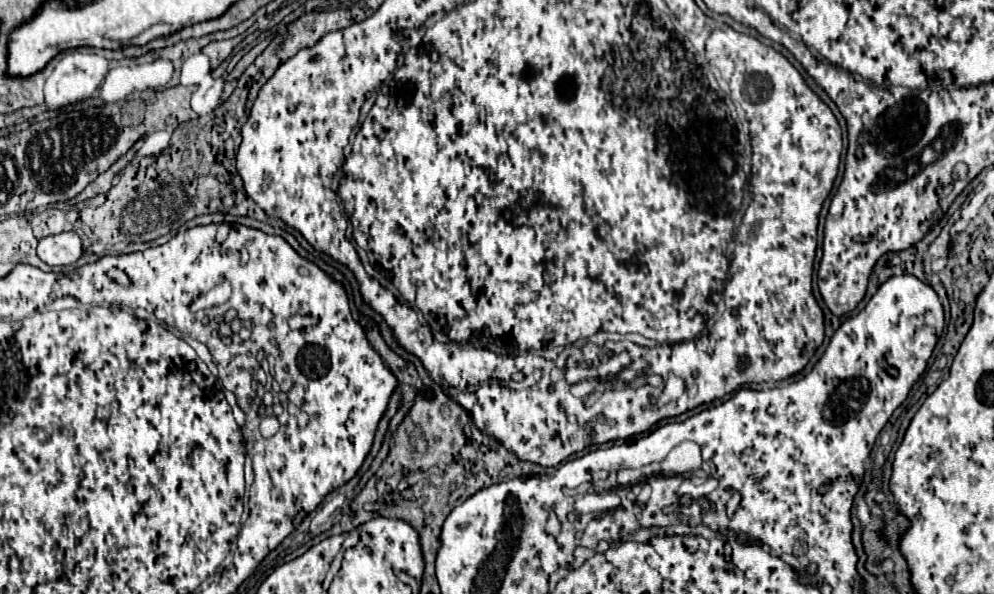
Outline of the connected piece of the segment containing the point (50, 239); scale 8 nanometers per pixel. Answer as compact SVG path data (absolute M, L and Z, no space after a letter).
M63 232L57 236L47 236L39 242L37 254L49 266L73 264L81 258L81 240L75 232Z

